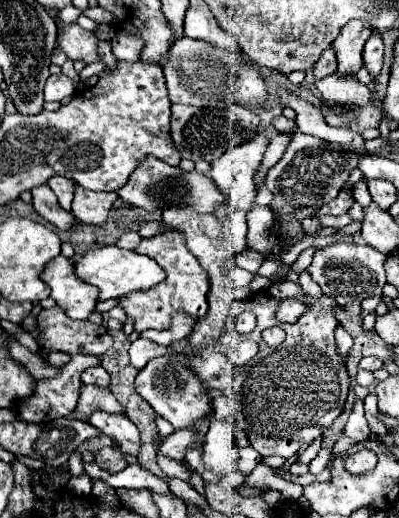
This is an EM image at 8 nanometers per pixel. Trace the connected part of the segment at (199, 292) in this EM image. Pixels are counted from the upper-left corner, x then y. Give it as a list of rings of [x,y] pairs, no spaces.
[[[166,232],[152,238],[142,238],[140,244],[134,248],[136,254],[146,254],[152,260],[160,264],[160,268],[166,272],[166,280],[150,290],[136,290],[130,294],[124,294],[118,298],[118,306],[124,308],[126,316],[134,320],[134,328],[138,332],[142,330],[168,330],[172,324],[172,318],[176,312],[182,312],[196,322],[206,316],[208,310],[208,290],[210,290],[210,278],[208,272],[200,266],[200,260],[186,248],[186,236],[180,232]]]

